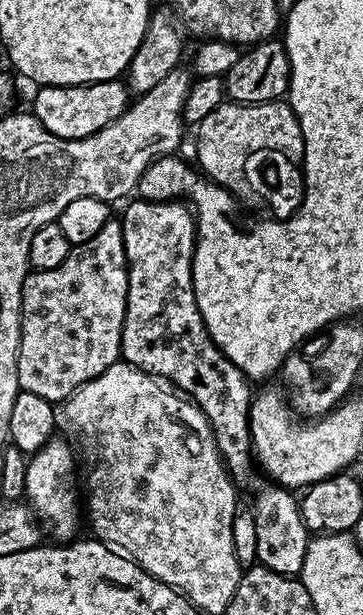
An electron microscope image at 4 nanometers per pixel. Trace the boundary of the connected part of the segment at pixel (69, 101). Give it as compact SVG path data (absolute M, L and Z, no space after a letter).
M121 79L105 80L95 84L77 84L76 86L39 87L34 96L32 114L56 138L83 140L108 126L116 118L125 114L132 96L127 85Z

